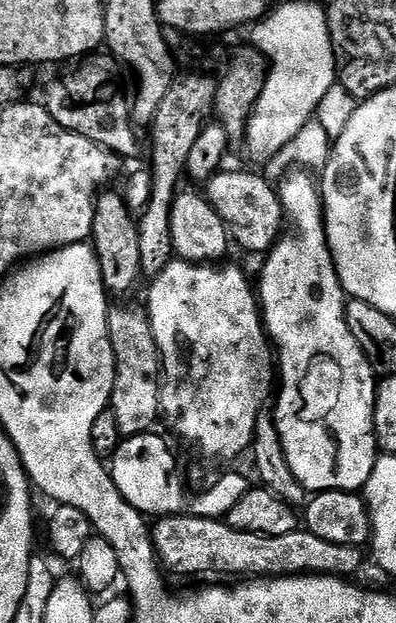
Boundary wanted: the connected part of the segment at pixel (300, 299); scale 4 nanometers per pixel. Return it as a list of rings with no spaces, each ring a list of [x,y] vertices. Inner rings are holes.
[[[290,170],[280,177],[279,197],[281,210],[286,221],[293,223],[293,229],[286,231],[278,239],[277,243],[269,249],[264,257],[265,265],[261,268],[261,292],[259,288],[259,307],[263,317],[263,323],[268,339],[277,347],[277,356],[281,359],[281,393],[277,396],[277,416],[275,415],[276,432],[281,439],[281,448],[285,451],[287,466],[291,466],[291,474],[295,474],[297,481],[304,486],[306,493],[319,492],[357,492],[364,489],[365,484],[371,478],[371,470],[375,466],[379,449],[377,435],[373,433],[373,410],[370,401],[365,400],[365,372],[367,373],[367,361],[361,353],[361,347],[355,342],[355,338],[347,330],[345,322],[345,305],[347,293],[341,287],[341,280],[337,277],[337,268],[333,265],[333,256],[329,253],[329,243],[325,238],[325,223],[323,221],[323,205],[321,193],[316,179],[313,180],[308,171]]]

